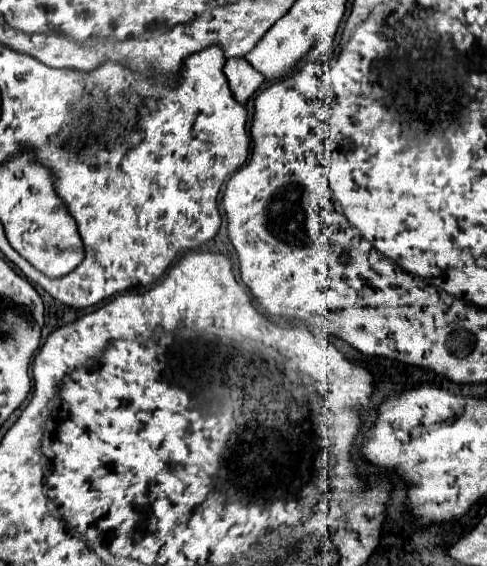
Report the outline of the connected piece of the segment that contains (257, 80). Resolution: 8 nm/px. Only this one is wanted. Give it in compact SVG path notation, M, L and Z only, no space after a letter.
M233 57L233 59L227 59L225 63L225 69L223 69L227 81L229 81L229 87L235 95L235 99L239 103L245 103L255 91L257 87L263 83L263 75L259 71L255 71L249 61L245 57Z

